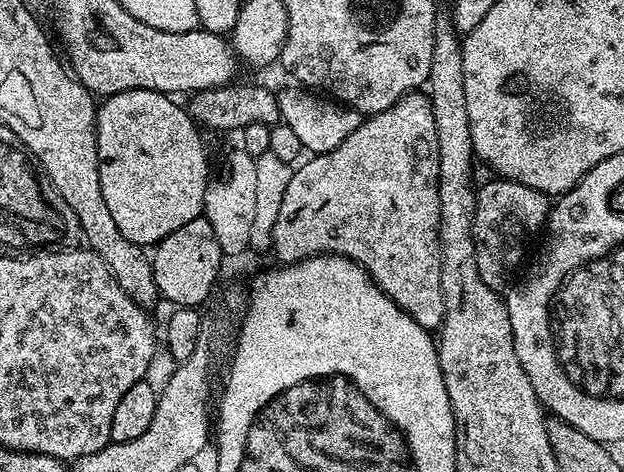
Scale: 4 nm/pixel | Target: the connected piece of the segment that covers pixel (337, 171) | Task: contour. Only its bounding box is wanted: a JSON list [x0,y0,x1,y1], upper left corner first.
[272,92,445,331]

